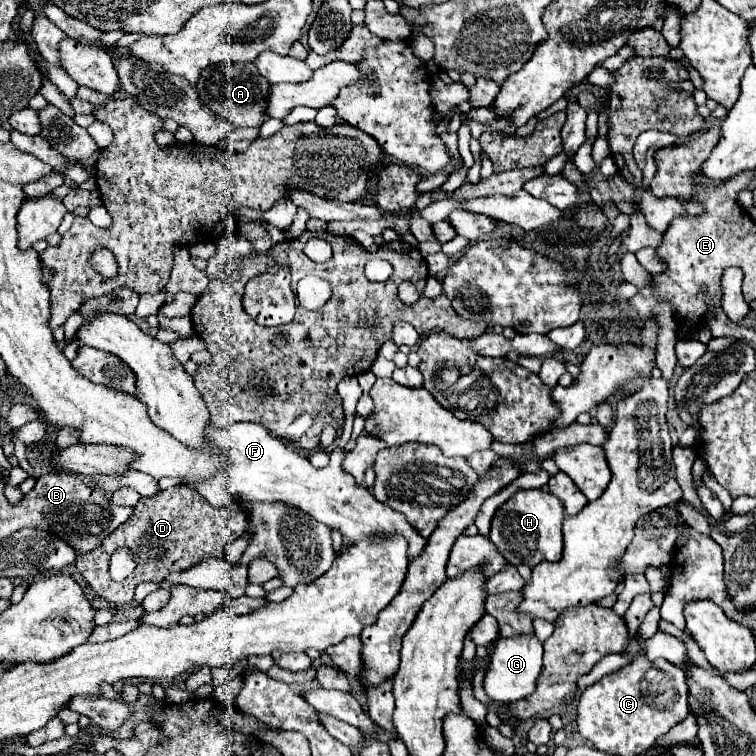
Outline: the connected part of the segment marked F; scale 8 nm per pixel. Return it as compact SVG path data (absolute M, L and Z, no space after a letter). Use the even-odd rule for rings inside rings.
M344 378L338 384L338 392L344 400L344 414L346 416L343 432L338 441L338 448L330 456L330 464L326 468L316 470L308 458L296 450L290 450L284 446L282 440L268 434L264 426L258 424L234 424L230 428L218 428L210 424L210 438L212 442L230 458L230 486L234 494L240 494L242 500L260 500L260 502L282 502L286 506L294 506L302 510L304 514L310 514L314 520L326 524L328 528L336 528L342 532L342 536L350 542L358 542L358 538L368 538L370 534L384 532L392 534L398 530L408 542L408 558L416 558L420 550L426 546L426 538L422 538L416 530L408 526L408 522L398 514L396 510L390 510L390 506L378 502L366 488L358 486L354 478L350 478L346 472L342 472L342 460L344 460L344 446L351 438L353 427L354 406L362 396L362 388L356 380Z

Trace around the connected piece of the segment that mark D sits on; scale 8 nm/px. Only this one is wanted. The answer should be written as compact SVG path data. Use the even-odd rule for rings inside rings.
M176 486L158 492L154 498L140 498L134 506L134 514L120 524L110 536L106 536L100 548L88 554L80 554L76 568L92 586L92 590L114 606L130 604L134 600L134 588L142 582L164 582L172 572L182 572L206 558L224 558L226 544L238 540L246 528L246 510L236 508L210 508L210 504L190 486ZM118 548L128 548L136 562L134 572L124 582L114 582L108 572L110 556Z

